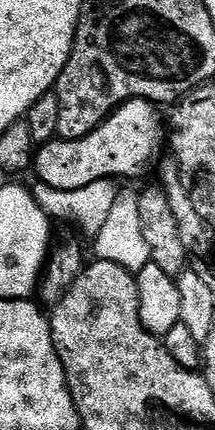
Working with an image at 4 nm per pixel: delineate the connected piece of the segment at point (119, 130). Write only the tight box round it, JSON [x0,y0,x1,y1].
[34,98,166,191]

